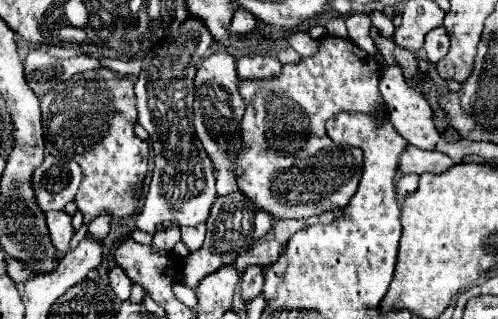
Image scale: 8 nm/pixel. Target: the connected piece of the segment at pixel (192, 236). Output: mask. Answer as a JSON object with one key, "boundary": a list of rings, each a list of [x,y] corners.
{"boundary":[[[176,221],[172,222],[178,228],[180,226],[181,239],[187,246],[189,252],[196,251],[201,247],[206,235],[206,224],[202,223],[195,227],[186,227],[179,225]]]}

